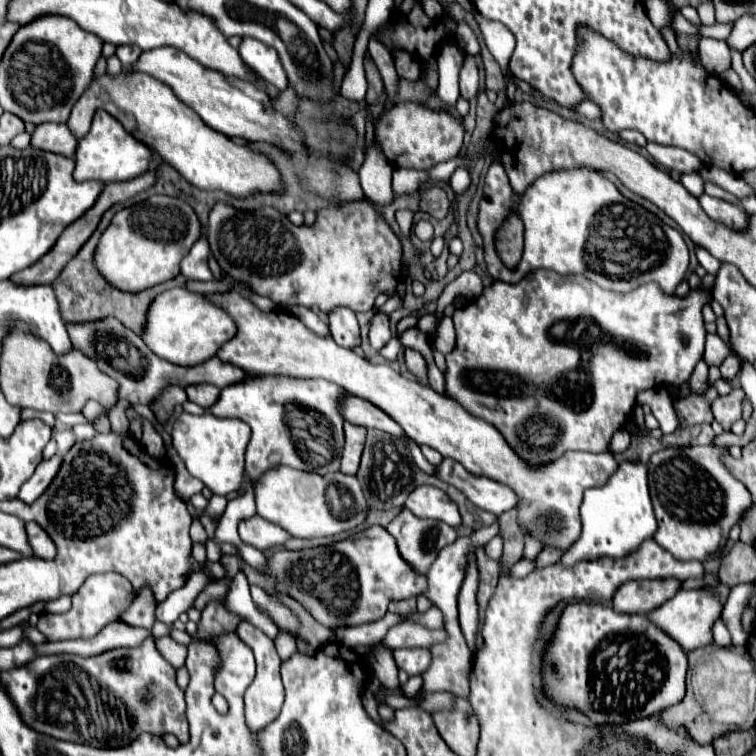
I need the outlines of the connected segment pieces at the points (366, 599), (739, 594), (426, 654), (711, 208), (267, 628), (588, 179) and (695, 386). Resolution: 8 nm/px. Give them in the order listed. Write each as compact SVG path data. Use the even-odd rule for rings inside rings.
M372 526L356 538L312 550L276 550L266 558L266 576L274 578L274 588L300 602L322 626L336 630L360 626L382 618L392 600L418 596L426 590L426 578L416 574L398 554L394 538L382 528ZM320 604L334 618L322 620Z
M738 584L736 588L730 590L728 602L724 606L722 620L724 620L726 628L732 634L733 645L746 645L748 642L749 634L742 627L741 616L744 604L752 596L752 592L754 592L754 586L752 584Z
M398 648L396 664L398 668L406 670L408 676L422 674L426 666L430 666L430 650L428 648Z
M702 194L702 196L698 198L698 202L700 202L702 210L704 210L712 220L716 220L716 222L720 222L720 224L726 224L728 228L742 230L742 228L746 226L746 222L748 222L746 212L744 212L740 206L736 206L736 204L724 202L724 200L720 200L720 198L712 198L712 196L708 196L708 194Z
M242 572L236 574L236 578L232 582L232 588L226 594L226 604L228 604L228 608L232 612L240 614L248 622L252 622L256 628L260 628L270 640L276 640L278 628L264 614L260 614L256 610L256 606L252 602L252 596L250 596L250 590L248 590L248 580L246 580L246 576Z
M494 160L488 168L484 194L480 200L478 230L484 240L486 268L488 268L490 276L496 280L514 284L514 282L520 282L528 272L543 268L554 270L558 274L584 274L588 280L596 282L598 286L612 290L612 292L620 292L620 294L630 292L646 282L658 282L666 294L674 294L676 286L682 282L682 278L688 270L688 248L686 248L680 232L666 226L664 222L660 222L658 216L644 210L642 206L626 200L610 180L606 180L598 172L586 170L586 168L544 174L526 190L522 200L518 200L516 206L518 206L518 212L524 222L524 256L516 270L508 270L494 250L494 234L500 228L500 224L504 222L504 218L510 214L510 208L514 204L516 204L514 192L506 178L505 169L500 161Z
M700 362L692 374L692 378L688 380L688 388L690 388L690 394L700 394L702 390L706 390L706 374L708 374L708 368L704 366L704 362Z

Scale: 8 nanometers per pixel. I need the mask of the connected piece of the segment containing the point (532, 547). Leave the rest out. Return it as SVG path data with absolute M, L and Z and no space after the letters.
M526 534L526 548L524 548L524 558L534 558L542 550L542 542L534 538L532 534Z

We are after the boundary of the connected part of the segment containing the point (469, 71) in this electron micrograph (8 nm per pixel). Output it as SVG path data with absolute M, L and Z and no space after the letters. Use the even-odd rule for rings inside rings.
M472 56L464 58L462 70L460 70L460 98L472 100L480 92L480 76L478 76L478 66Z

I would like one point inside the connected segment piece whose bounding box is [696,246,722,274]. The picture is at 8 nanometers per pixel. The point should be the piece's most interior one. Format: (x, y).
(707, 261)

